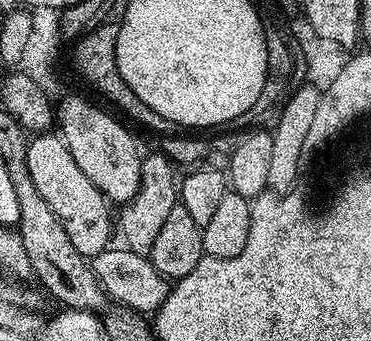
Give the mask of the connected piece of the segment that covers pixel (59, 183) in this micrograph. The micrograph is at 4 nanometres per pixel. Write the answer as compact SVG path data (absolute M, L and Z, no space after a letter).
M51 132L33 136L26 151L26 167L30 167L30 179L34 179L38 195L50 203L50 211L58 215L62 227L66 227L66 235L70 235L70 243L74 243L81 255L91 259L109 248L111 241L108 240L114 237L114 217L108 214L110 202L86 179L78 163L74 163L74 155L70 155L63 137Z

